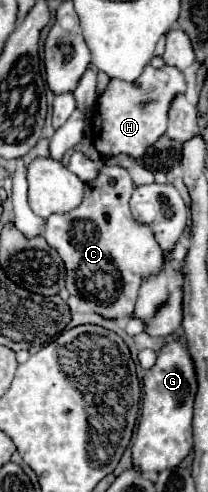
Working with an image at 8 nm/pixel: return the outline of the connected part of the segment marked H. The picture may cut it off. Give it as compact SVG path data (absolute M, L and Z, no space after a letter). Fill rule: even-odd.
M147 64L143 74L135 82L111 80L105 92L99 96L93 116L93 124L99 130L99 138L93 138L97 152L103 158L117 154L141 158L145 150L165 134L169 102L177 92L185 92L185 88L187 84L181 70L173 66L163 66L161 70L155 70L151 64Z

